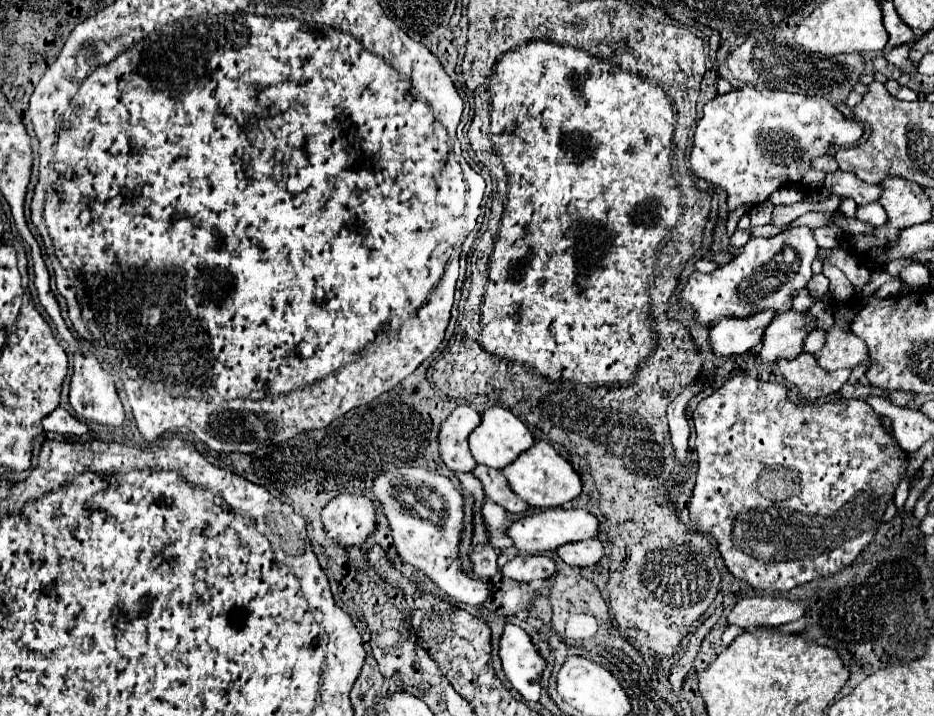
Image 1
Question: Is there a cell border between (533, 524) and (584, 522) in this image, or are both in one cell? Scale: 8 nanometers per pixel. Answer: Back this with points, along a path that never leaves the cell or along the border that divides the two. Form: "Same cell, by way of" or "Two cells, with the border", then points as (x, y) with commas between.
Same cell, by way of (559, 530)

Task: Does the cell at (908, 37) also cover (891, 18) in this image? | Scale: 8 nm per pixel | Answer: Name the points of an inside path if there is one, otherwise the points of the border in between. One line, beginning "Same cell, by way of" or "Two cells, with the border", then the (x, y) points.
Same cell, by way of (892, 28)

